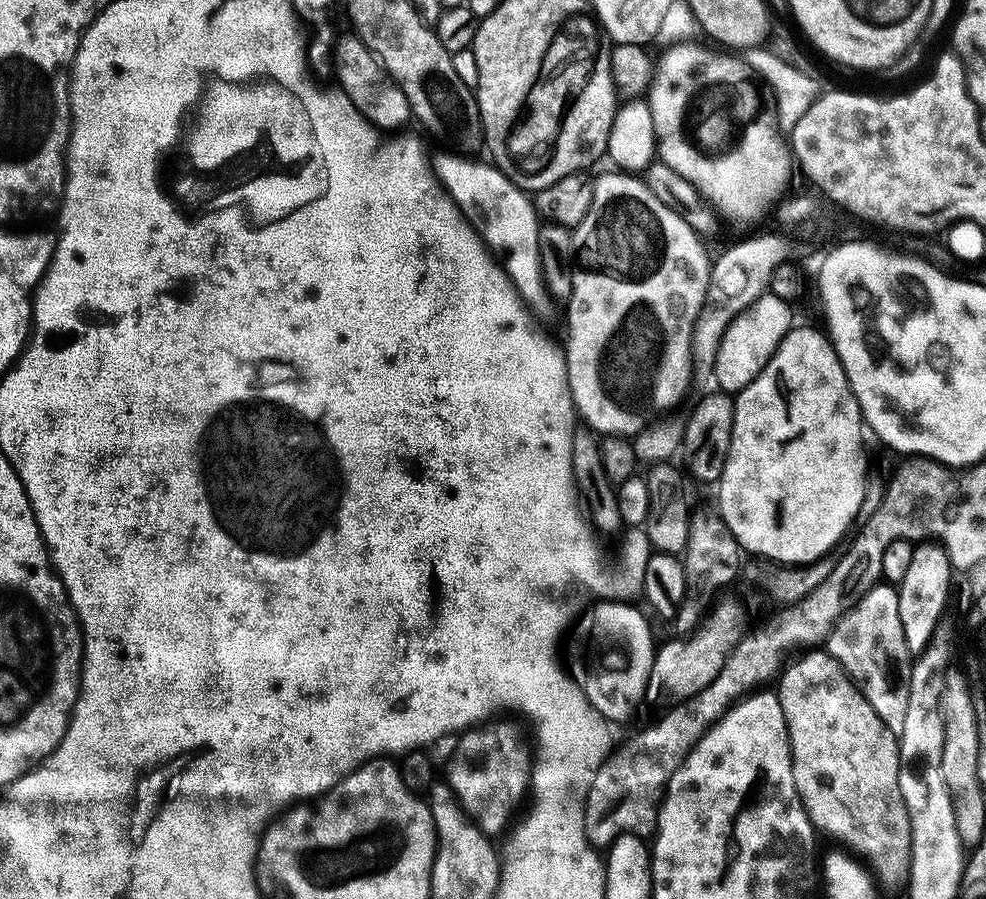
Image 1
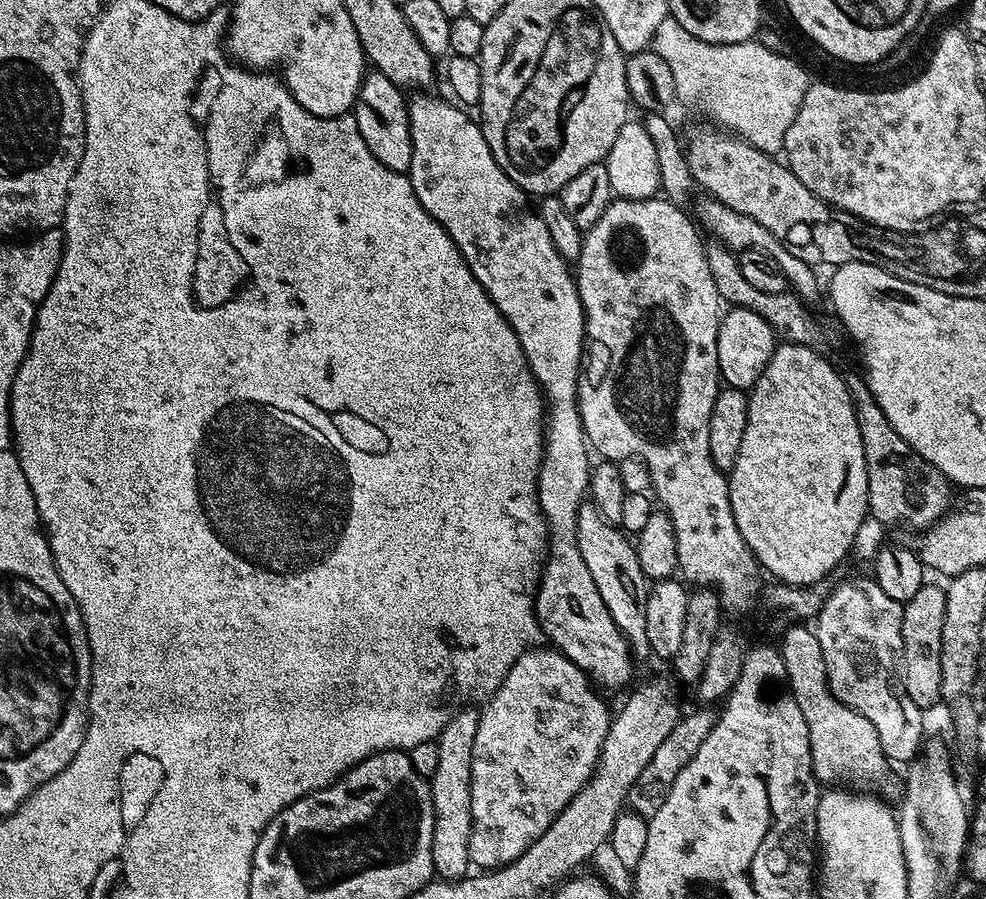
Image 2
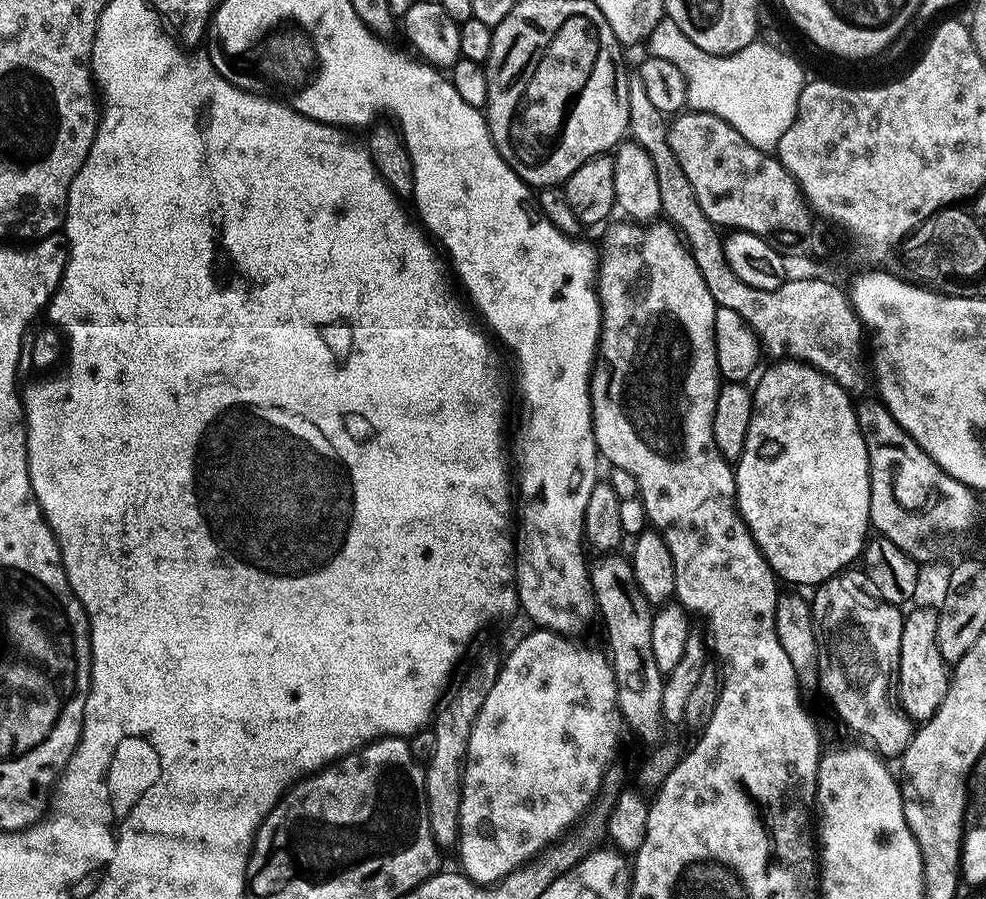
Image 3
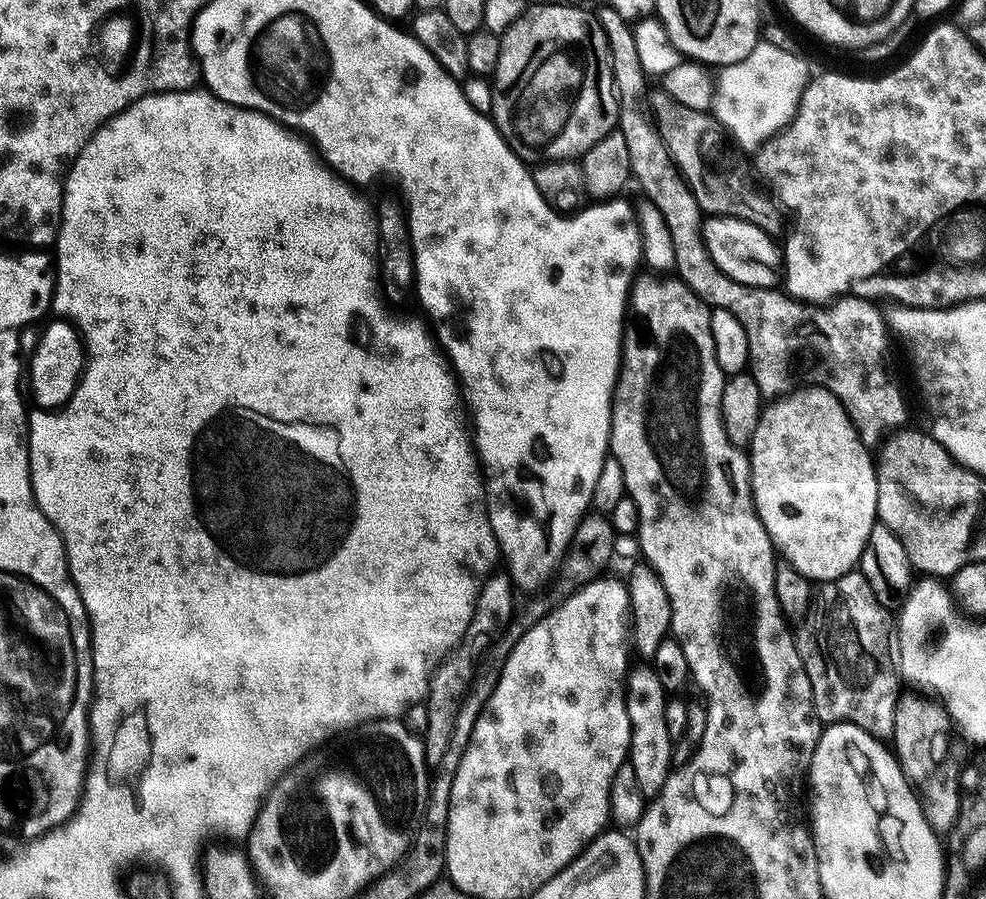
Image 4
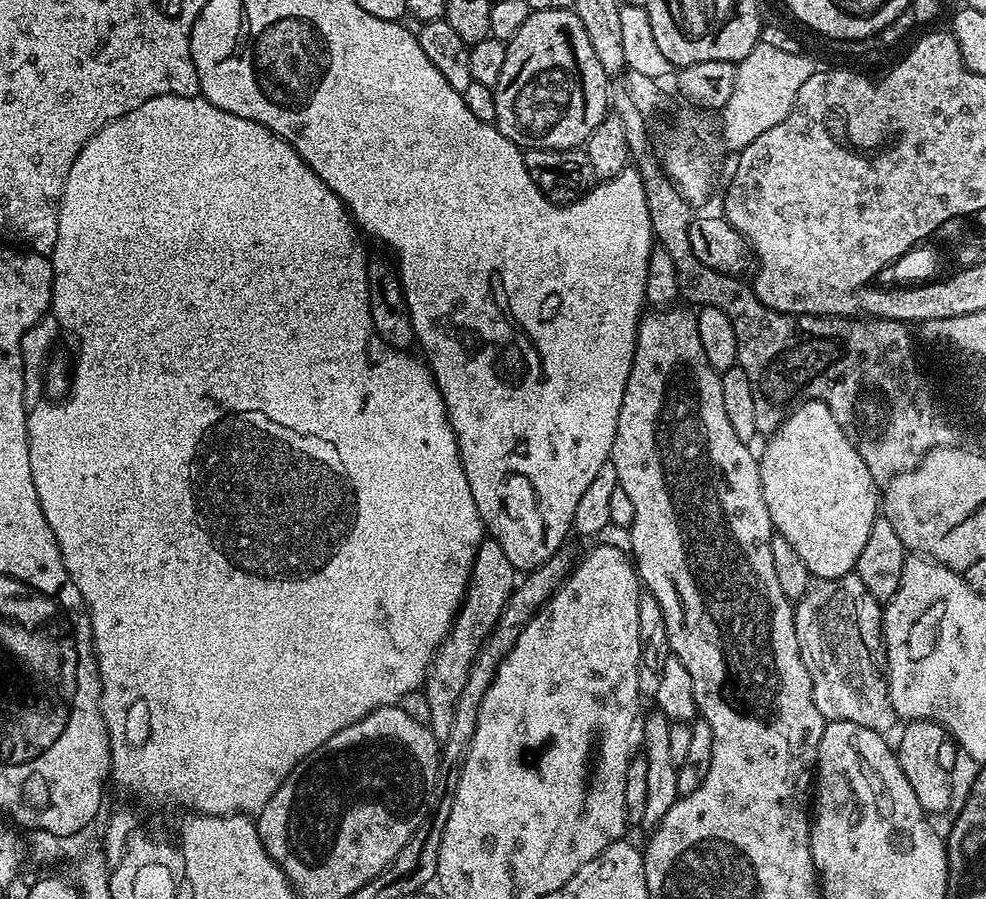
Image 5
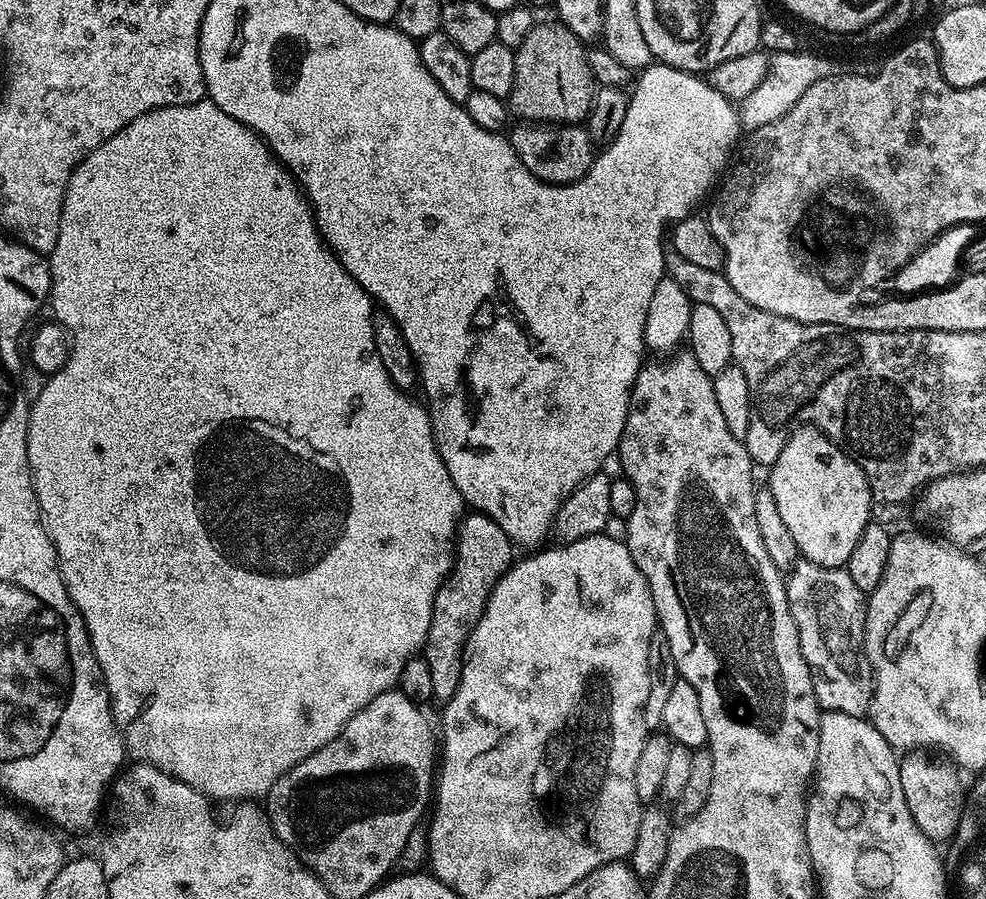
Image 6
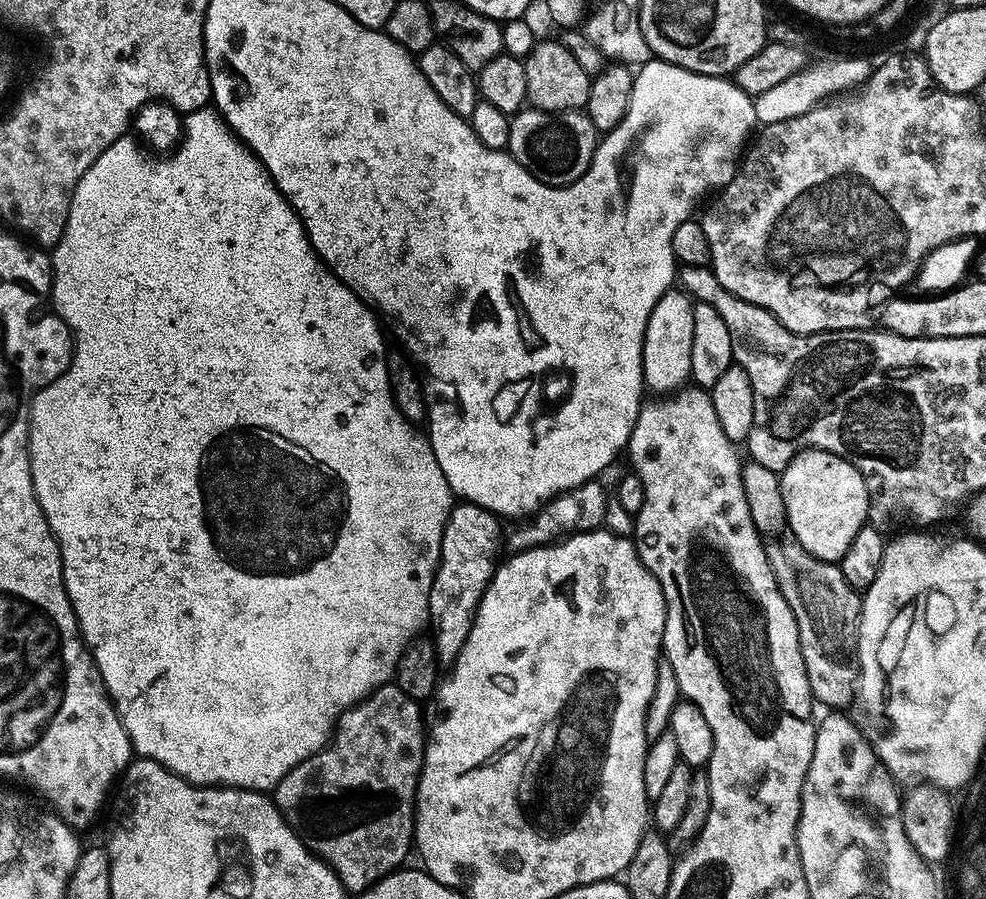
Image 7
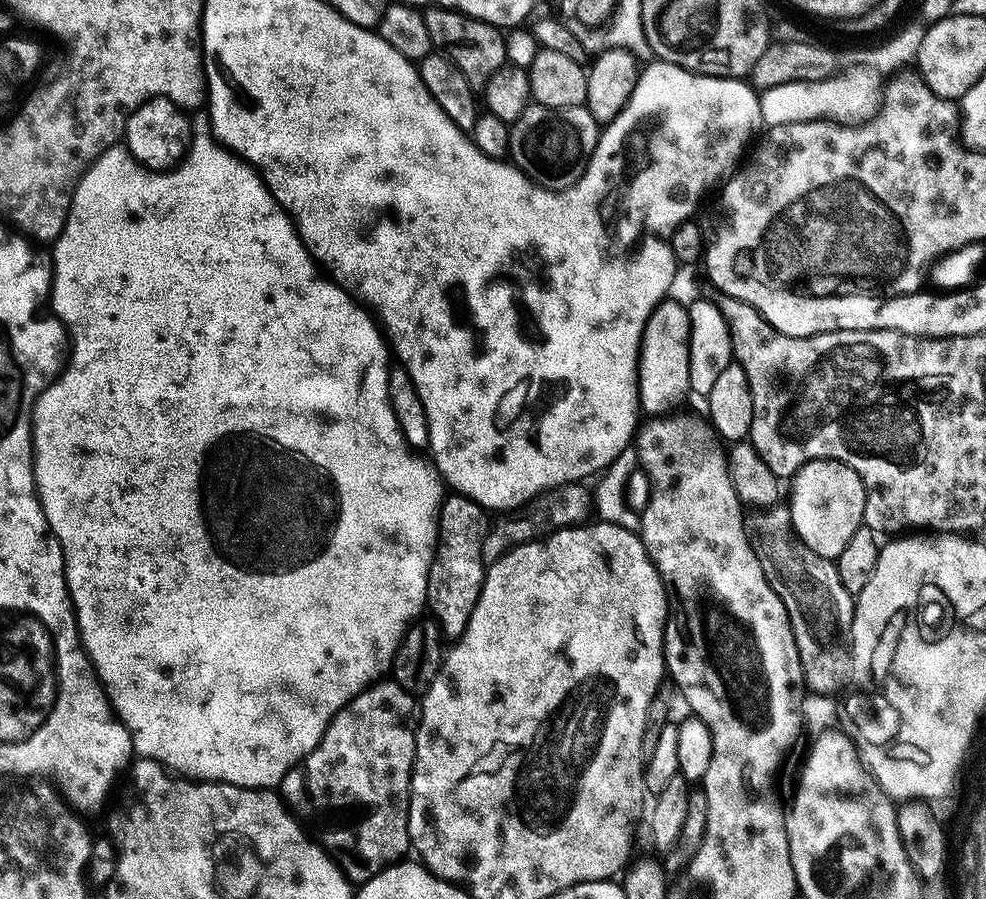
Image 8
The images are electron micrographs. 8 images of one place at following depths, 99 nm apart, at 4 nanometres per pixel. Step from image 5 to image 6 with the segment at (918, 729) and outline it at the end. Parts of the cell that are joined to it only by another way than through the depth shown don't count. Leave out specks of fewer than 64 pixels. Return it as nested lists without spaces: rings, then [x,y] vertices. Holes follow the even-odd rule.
[[[908,750],[900,760],[900,777],[902,778],[902,794],[906,794],[906,806],[910,806],[910,814],[914,822],[918,822],[918,830],[926,834],[933,842],[948,842],[956,834],[956,827],[966,805],[966,788],[960,785],[961,773],[943,755],[931,756],[928,750]]]

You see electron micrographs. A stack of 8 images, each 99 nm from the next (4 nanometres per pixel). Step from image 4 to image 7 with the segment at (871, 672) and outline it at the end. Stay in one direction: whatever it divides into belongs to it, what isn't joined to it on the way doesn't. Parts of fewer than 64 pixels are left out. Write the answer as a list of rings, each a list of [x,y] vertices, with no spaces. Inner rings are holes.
[[[772,542],[767,545],[768,561],[772,567],[774,578],[778,582],[778,590],[782,594],[782,598],[786,598],[786,602],[798,622],[798,638],[800,639],[802,658],[806,662],[810,690],[819,703],[821,700],[822,703],[832,707],[829,709],[847,709],[855,697],[858,679],[856,637],[860,626],[861,593],[848,585],[842,570],[833,561],[819,560],[817,556],[811,556],[802,545],[795,542],[776,543],[780,542]]]

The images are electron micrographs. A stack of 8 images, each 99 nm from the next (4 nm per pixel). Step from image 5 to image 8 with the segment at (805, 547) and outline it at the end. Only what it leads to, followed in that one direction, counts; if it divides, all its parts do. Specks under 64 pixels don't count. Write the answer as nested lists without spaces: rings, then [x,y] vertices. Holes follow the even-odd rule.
[[[811,460],[797,470],[790,484],[792,529],[803,544],[814,550],[814,554],[835,561],[842,550],[846,550],[846,542],[854,538],[854,530],[865,523],[864,503],[868,491],[864,488],[862,478],[858,478],[850,466],[837,460]]]

